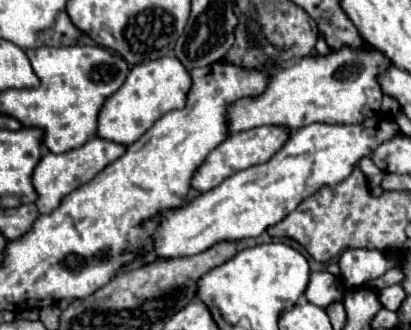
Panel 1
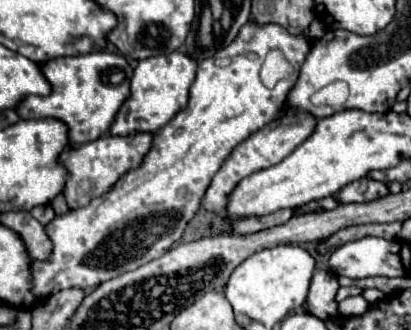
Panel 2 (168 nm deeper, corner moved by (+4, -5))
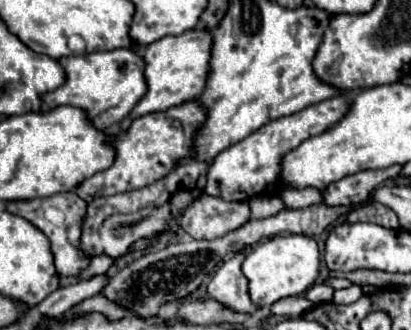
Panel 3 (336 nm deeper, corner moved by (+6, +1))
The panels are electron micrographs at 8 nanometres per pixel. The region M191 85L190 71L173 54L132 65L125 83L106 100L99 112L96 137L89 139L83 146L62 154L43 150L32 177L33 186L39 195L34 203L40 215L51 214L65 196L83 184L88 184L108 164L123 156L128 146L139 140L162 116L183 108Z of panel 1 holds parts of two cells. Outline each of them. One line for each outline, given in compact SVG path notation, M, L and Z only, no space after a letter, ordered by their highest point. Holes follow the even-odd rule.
M173 54L132 65L125 83L106 100L99 112L96 137L125 146L133 144L162 116L185 106L191 85L190 71Z
M93 137L89 139L83 146L74 148L62 154L54 154L54 152L43 150L41 160L37 163L33 172L32 182L39 199L34 202L38 208L40 215L51 214L56 210L65 196L71 194L93 180L99 175L108 164L112 164L123 156L127 151L128 146L105 140L104 138Z

